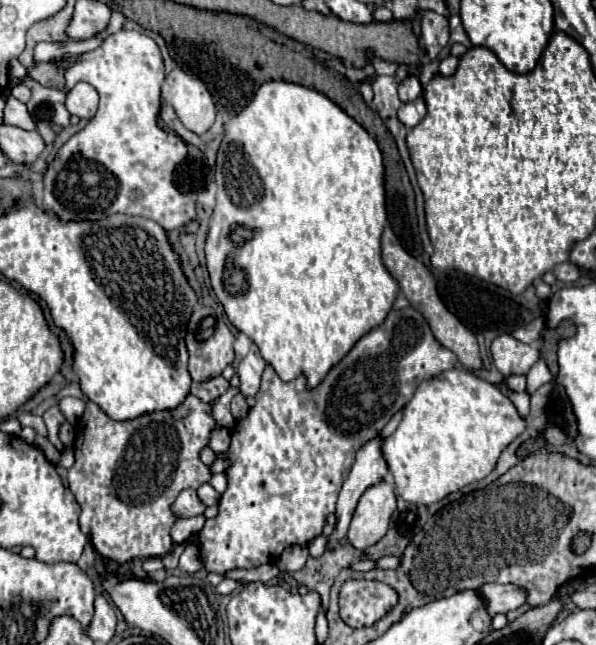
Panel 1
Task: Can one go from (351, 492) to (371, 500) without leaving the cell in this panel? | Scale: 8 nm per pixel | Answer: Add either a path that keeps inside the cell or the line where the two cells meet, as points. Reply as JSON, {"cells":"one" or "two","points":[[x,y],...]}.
{"cells":"two","points":[[345,539],[352,517],[358,506],[358,501],[364,494],[364,491],[368,487],[372,487],[372,485],[388,480]]}

